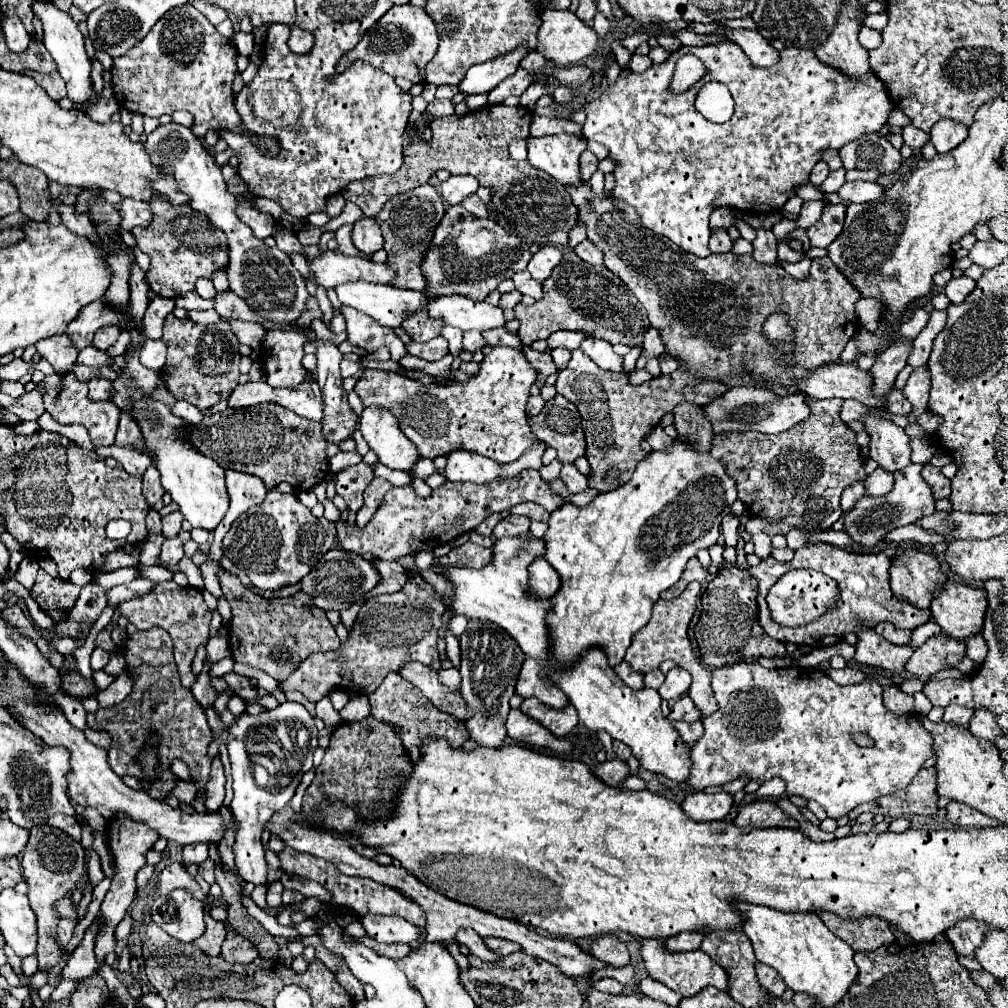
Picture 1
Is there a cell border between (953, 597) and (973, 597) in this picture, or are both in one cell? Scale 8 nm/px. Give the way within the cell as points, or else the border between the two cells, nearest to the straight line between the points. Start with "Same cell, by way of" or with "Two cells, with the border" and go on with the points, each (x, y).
Same cell, by way of (967, 607)

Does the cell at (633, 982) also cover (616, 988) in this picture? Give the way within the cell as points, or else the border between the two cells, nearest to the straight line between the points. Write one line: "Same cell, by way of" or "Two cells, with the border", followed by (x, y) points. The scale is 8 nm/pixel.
Two cells, with the border (591, 983), (602, 981), (604, 978), (611, 978), (620, 982), (620, 984), (623, 984), (623, 986)

